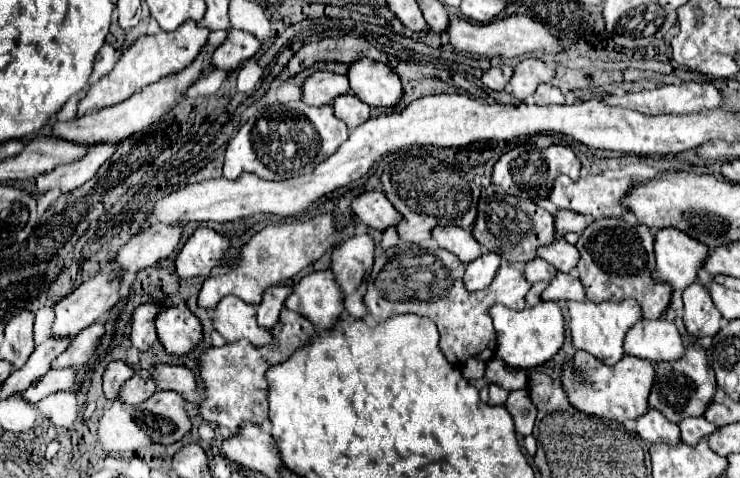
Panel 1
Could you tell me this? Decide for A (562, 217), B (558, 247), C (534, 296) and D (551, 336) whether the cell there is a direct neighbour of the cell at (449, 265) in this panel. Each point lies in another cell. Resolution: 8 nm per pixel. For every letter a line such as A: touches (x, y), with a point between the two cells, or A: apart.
A: apart
B: apart
C: touches (525, 295)
D: touches (492, 322)

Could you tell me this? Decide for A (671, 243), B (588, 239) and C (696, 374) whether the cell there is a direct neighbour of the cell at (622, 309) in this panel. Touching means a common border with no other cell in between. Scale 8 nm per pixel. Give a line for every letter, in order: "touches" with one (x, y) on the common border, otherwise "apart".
A: apart
B: touches (618, 301)
C: apart

